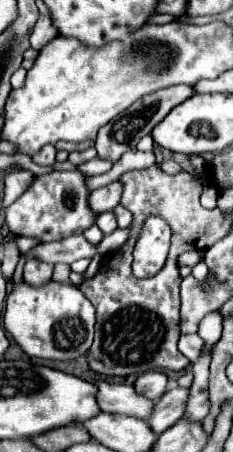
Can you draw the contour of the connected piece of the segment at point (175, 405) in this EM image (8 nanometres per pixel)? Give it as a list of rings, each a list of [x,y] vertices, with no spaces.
[[[183,387],[169,389],[161,397],[161,401],[157,401],[155,411],[153,411],[153,417],[149,417],[149,421],[147,421],[149,427],[155,433],[163,433],[171,425],[175,425],[175,421],[181,419],[183,413],[185,413],[187,397],[189,397],[189,389],[183,389]]]

